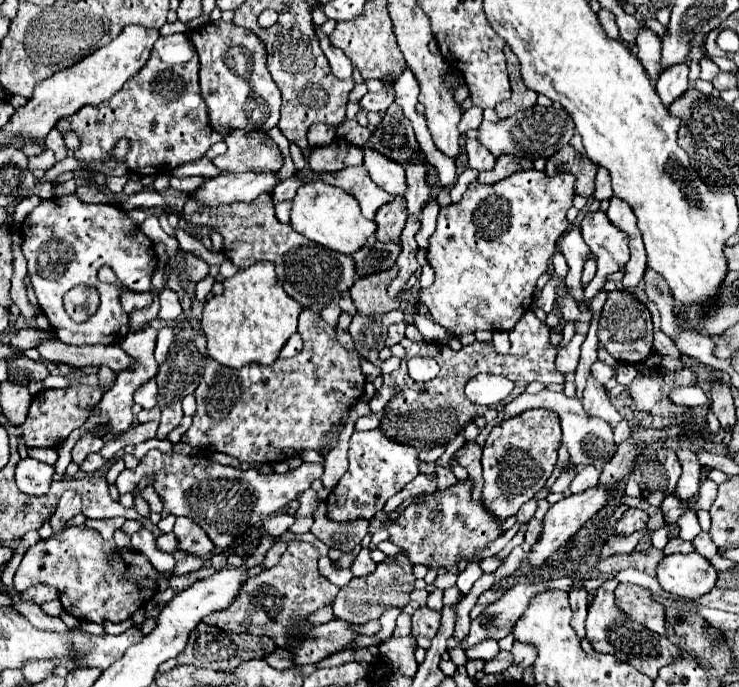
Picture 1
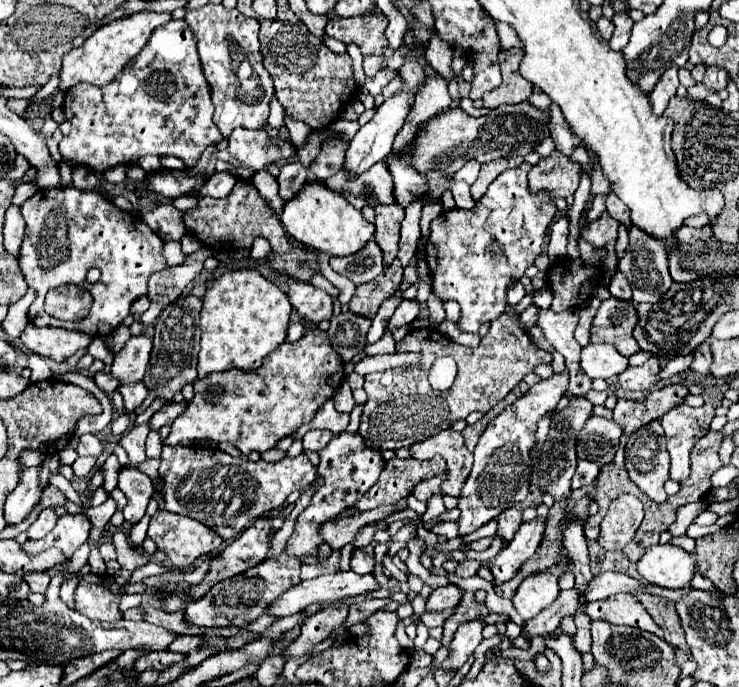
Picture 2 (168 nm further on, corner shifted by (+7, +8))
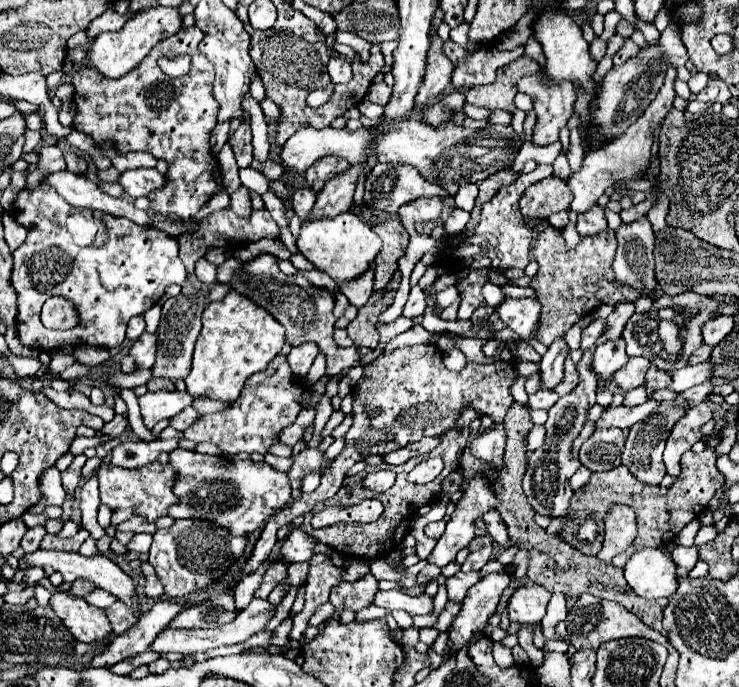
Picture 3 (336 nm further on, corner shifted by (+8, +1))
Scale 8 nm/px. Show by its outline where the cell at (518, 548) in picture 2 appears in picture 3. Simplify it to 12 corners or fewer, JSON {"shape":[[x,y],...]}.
{"shape":[[488,574],[468,590],[448,628],[450,660],[484,632],[508,584]]}

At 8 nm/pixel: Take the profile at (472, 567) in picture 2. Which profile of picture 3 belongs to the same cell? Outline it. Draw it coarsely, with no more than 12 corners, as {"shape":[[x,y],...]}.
{"shape":[[492,546],[470,552],[466,562],[460,568],[482,570],[482,566],[492,556]]}

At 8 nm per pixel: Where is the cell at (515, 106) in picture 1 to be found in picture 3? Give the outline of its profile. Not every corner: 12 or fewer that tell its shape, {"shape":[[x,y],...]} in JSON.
{"shape":[[528,58],[496,70],[496,82],[474,86],[466,102],[514,112],[516,82],[540,72]]}

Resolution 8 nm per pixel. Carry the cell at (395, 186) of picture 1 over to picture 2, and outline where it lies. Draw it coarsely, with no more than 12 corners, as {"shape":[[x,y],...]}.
{"shape":[[385,159],[395,201],[407,207],[427,193],[421,175],[399,159]]}

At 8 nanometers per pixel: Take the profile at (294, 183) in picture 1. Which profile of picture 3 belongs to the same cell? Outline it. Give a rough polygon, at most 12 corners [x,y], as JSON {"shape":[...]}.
{"shape":[[296,188],[292,208],[306,218],[314,206],[310,188]]}

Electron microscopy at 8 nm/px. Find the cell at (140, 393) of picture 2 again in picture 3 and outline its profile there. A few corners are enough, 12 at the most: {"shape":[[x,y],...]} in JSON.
{"shape":[[116,414],[104,424],[102,434],[118,436],[128,426],[126,416]]}

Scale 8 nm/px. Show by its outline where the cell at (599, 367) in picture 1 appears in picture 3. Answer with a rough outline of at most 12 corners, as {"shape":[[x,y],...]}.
{"shape":[[624,340],[600,344],[592,368],[608,380],[628,362]]}

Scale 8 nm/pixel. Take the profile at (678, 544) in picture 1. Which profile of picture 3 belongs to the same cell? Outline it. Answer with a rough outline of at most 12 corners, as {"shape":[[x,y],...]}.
{"shape":[[676,546],[672,560],[692,570],[698,560],[696,546]]}

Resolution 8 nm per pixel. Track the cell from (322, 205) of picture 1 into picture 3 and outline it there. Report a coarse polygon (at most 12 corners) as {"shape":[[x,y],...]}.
{"shape":[[358,216],[302,224],[296,246],[336,284],[372,268],[382,240]]}

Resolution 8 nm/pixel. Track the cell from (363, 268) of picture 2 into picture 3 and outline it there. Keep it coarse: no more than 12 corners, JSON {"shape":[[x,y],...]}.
{"shape":[[374,274],[340,288],[352,306],[362,308],[372,296]]}

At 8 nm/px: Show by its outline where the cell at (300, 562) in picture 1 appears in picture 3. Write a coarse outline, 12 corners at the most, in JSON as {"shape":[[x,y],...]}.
{"shape":[[224,592],[182,610],[170,628],[212,628],[236,618]]}

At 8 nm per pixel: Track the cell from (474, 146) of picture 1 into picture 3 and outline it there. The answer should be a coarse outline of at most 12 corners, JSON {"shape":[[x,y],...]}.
{"shape":[[462,184],[454,196],[456,208],[472,212],[478,186]]}

